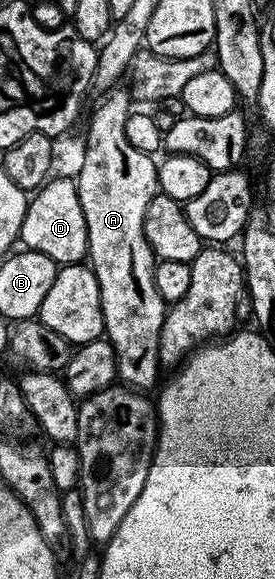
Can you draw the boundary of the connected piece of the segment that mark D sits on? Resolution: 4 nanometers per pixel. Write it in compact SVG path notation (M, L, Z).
M50 177L49 181L30 197L27 216L23 216L19 242L24 249L43 252L43 256L51 256L51 260L61 266L71 266L86 261L89 253L87 224L83 216L83 208L79 204L77 184L72 177Z

